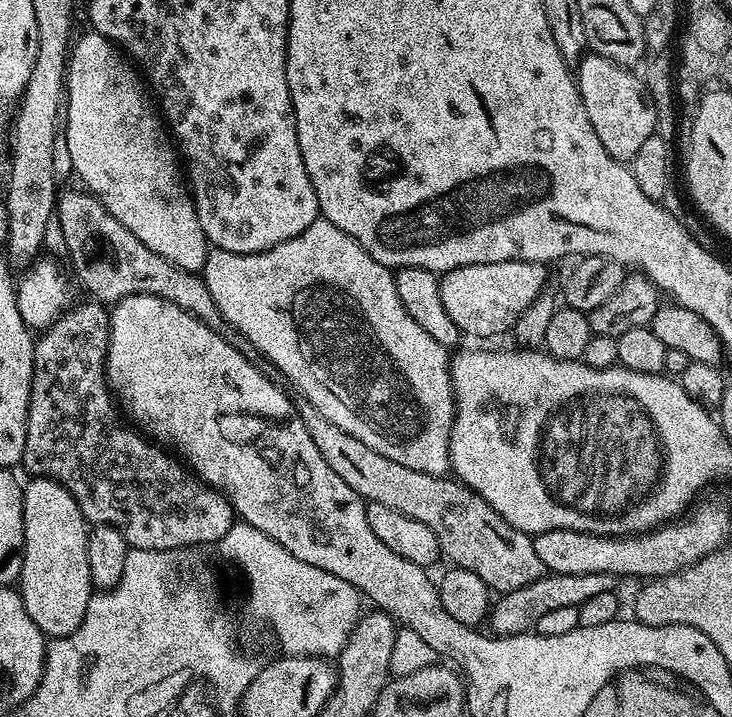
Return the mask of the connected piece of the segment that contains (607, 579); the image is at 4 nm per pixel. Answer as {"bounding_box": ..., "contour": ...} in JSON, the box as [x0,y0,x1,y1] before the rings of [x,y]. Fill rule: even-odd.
{"bounding_box":[490,572,618,637],"contour":[[[553,572],[545,574],[538,582],[532,582],[530,586],[524,586],[522,590],[505,592],[500,600],[491,605],[490,624],[491,631],[497,637],[522,636],[531,633],[536,627],[538,618],[542,618],[550,610],[559,610],[566,606],[579,608],[582,602],[594,598],[597,594],[613,591],[618,584],[617,577],[606,574],[558,574]]]}

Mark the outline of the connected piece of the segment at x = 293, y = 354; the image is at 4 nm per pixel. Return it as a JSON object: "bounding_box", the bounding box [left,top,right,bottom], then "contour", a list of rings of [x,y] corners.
{"bounding_box":[202,218,456,476],"contour":[[[317,218],[314,222],[310,222],[310,226],[306,226],[306,230],[302,230],[302,234],[265,252],[234,254],[230,250],[209,247],[202,275],[206,282],[206,290],[210,290],[214,306],[218,306],[225,325],[237,328],[298,391],[304,392],[300,393],[303,399],[309,400],[318,410],[318,414],[322,414],[322,418],[338,426],[338,430],[346,430],[346,434],[366,442],[370,450],[378,450],[378,454],[394,458],[394,462],[400,463],[401,466],[410,466],[410,470],[435,476],[443,476],[449,471],[448,443],[452,433],[452,423],[456,417],[456,396],[452,393],[449,349],[434,342],[434,338],[430,338],[430,334],[426,334],[426,330],[422,330],[422,326],[418,326],[418,322],[414,322],[414,318],[406,314],[406,306],[402,306],[402,298],[398,298],[393,269],[375,260],[357,240],[350,238],[350,234],[338,230],[334,222]]]}

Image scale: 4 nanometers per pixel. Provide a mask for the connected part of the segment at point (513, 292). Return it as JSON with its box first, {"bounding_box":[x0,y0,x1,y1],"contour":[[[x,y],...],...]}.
{"bounding_box":[440,260,549,337],"contour":[[[529,260],[486,262],[478,266],[458,266],[440,276],[440,297],[446,314],[465,337],[500,336],[518,322],[528,306],[545,291],[549,269]]]}

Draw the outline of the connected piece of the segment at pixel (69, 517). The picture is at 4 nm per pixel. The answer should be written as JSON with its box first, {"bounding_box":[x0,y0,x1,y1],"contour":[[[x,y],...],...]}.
{"bounding_box":[18,476,94,637],"contour":[[[45,476],[29,479],[24,489],[24,561],[18,581],[18,591],[22,602],[26,606],[26,614],[44,632],[45,637],[69,636],[82,626],[82,618],[86,614],[86,606],[94,594],[92,579],[90,578],[90,562],[86,558],[88,533],[90,525],[84,519],[82,510],[78,510],[78,502],[66,486],[57,480],[47,480]]]}

